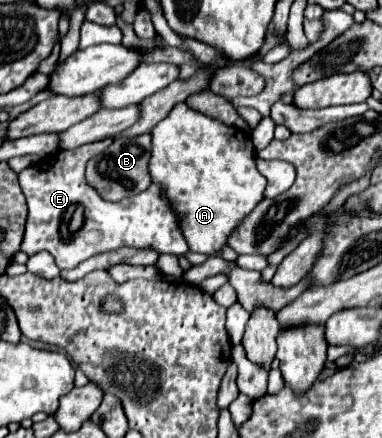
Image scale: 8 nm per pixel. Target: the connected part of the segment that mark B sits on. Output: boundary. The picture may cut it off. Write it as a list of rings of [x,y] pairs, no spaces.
[[[150,135],[140,137],[122,137],[114,139],[104,153],[92,157],[86,165],[86,181],[92,185],[100,197],[106,201],[122,201],[124,197],[142,193],[150,187],[150,175],[148,175],[148,159],[150,159]]]

